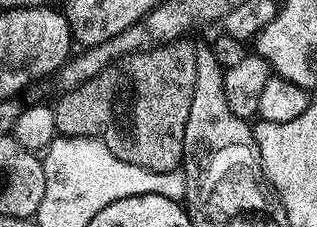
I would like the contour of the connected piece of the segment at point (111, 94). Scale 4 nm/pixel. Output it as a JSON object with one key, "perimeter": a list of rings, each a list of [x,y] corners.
{"perimeter":[[[179,39],[167,43],[156,43],[151,47],[141,49],[139,53],[129,53],[127,57],[121,57],[119,61],[113,61],[102,71],[98,71],[98,75],[94,75],[94,79],[82,83],[74,91],[61,92],[60,98],[54,101],[57,134],[65,137],[95,137],[103,145],[110,147],[110,151],[114,151],[114,155],[118,159],[155,173],[170,173],[179,170],[184,156],[184,128],[186,127],[186,118],[190,116],[190,99],[194,99],[194,79],[196,78],[196,49],[188,46],[186,42],[187,40]]]}

